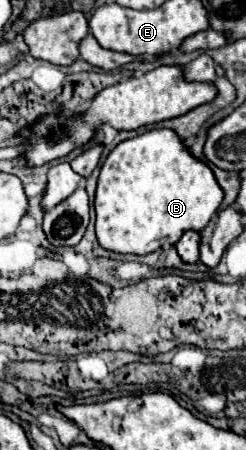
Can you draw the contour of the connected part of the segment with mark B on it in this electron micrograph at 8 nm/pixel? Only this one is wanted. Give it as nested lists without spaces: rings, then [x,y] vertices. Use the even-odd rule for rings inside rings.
[[[155,128],[117,144],[101,166],[95,194],[97,240],[103,248],[113,252],[149,254],[165,244],[177,244],[187,230],[203,230],[221,202],[223,188],[219,188],[213,170],[189,152],[175,130]]]

